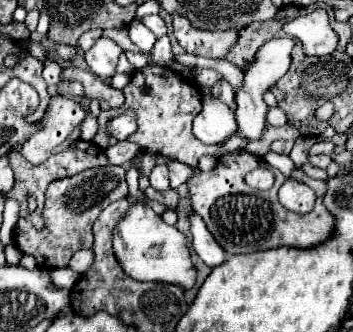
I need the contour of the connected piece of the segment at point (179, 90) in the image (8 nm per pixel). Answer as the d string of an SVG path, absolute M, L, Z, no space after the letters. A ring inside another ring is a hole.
M147 65L143 69L137 69L123 89L125 103L119 109L119 113L135 111L137 115L137 131L129 137L129 141L141 145L143 151L151 155L163 155L177 161L183 161L200 172L198 162L203 155L217 155L222 144L205 145L192 133L192 124L195 115L201 109L199 101L199 89L191 85L189 81L181 79L179 75L171 73L171 67L159 67L159 65ZM143 85L149 87L149 91L143 91Z

